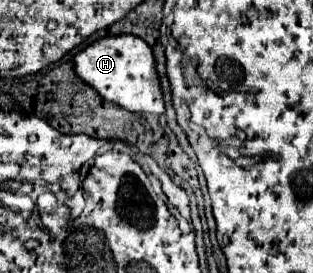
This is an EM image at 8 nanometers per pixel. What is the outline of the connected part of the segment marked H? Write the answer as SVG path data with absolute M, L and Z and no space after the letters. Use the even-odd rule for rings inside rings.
M132 34L108 36L92 42L74 58L74 72L80 80L90 84L106 102L114 102L120 108L136 114L162 114L164 100L154 68L154 56L150 46Z

